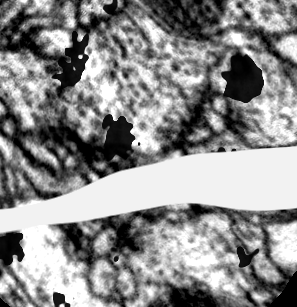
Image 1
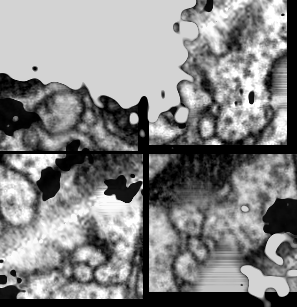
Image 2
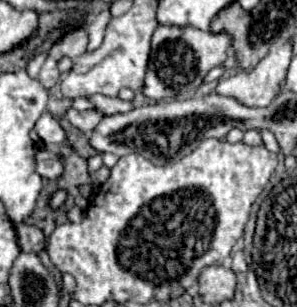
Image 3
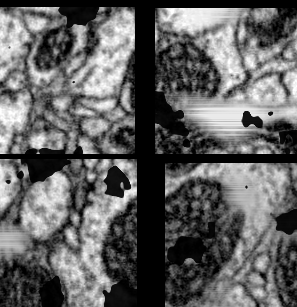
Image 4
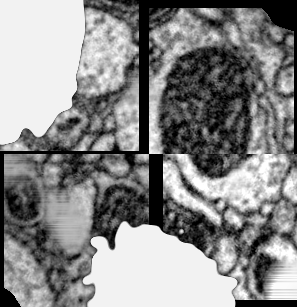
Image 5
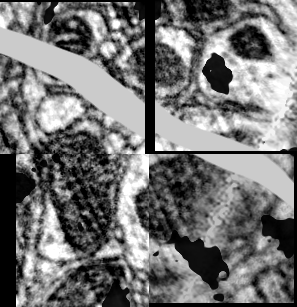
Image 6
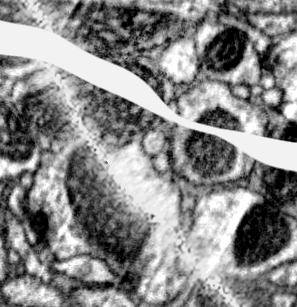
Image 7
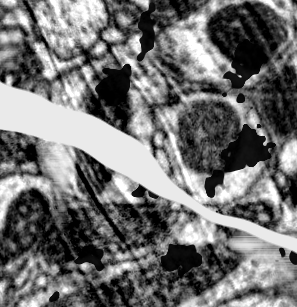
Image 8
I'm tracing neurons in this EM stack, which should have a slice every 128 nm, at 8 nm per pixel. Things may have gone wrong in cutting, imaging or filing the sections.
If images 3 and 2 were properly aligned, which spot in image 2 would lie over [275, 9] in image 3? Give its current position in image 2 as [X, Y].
[113, 162]

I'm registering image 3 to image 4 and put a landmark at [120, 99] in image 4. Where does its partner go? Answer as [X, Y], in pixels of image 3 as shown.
[134, 92]

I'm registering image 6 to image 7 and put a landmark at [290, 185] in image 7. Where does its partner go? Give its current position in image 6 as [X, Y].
[210, 0]

